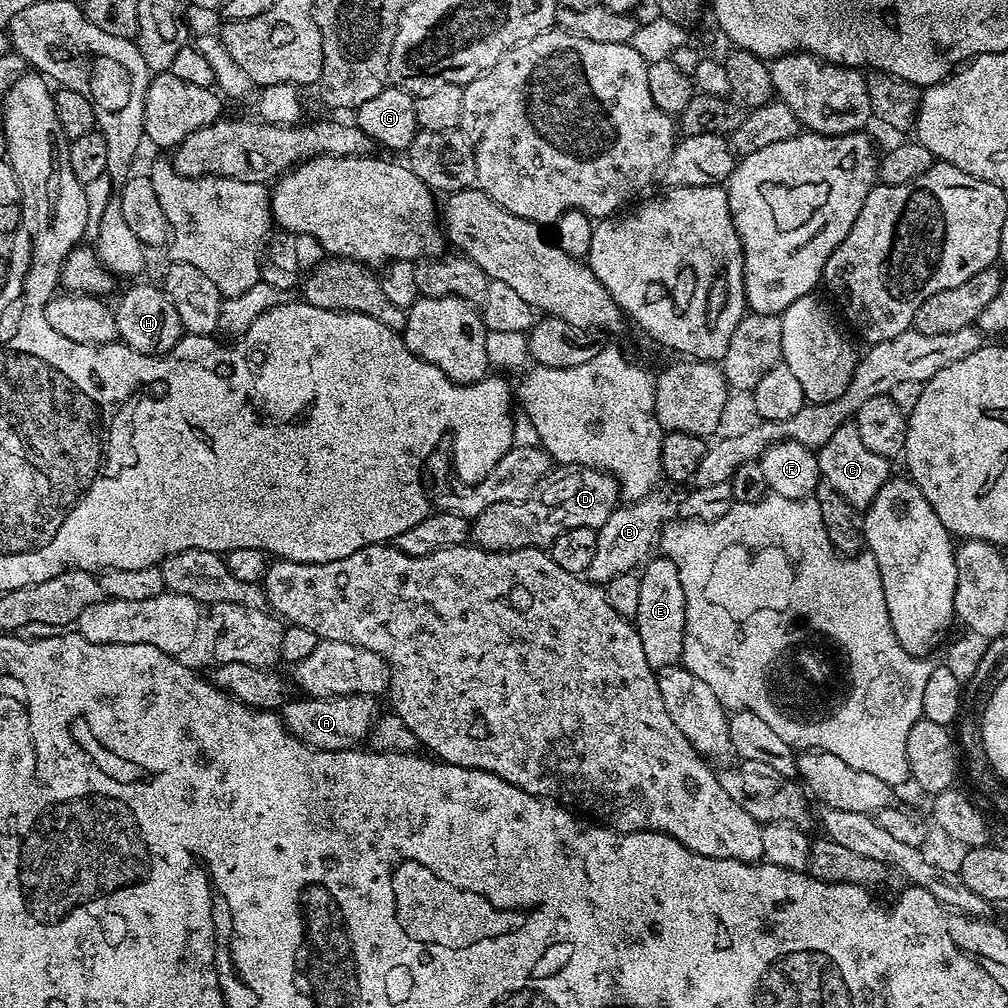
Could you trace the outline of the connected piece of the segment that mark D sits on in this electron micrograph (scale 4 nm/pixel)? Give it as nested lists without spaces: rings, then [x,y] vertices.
[[[566,464],[551,469],[540,481],[528,500],[508,501],[503,498],[470,520],[470,540],[487,552],[509,552],[523,548],[547,549],[562,534],[574,526],[598,529],[621,503],[620,484],[610,472],[601,468],[583,468],[581,464]]]

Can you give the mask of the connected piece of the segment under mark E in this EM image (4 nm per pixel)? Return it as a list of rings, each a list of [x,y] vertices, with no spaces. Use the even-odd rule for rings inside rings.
[[[656,554],[643,565],[639,573],[638,614],[634,627],[642,638],[642,651],[653,670],[675,668],[684,655],[684,631],[686,630],[686,590],[682,590],[682,574],[669,556]]]

